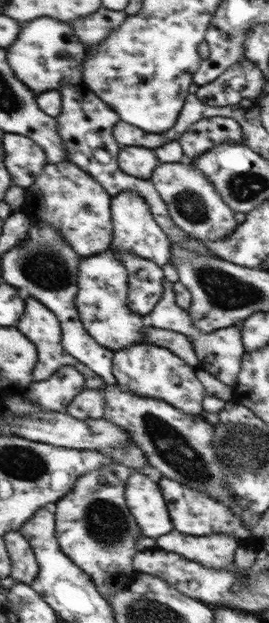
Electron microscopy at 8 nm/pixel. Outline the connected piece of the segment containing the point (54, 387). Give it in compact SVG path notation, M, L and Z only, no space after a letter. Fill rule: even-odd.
M62 365L50 378L32 382L21 394L45 411L65 413L74 396L84 389L84 375L72 365Z

